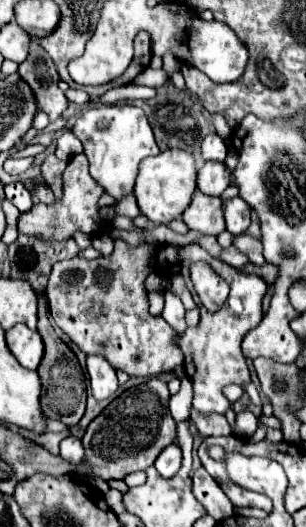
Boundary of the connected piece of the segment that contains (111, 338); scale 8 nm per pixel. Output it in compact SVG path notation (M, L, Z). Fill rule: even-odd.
M114 240L114 252L106 258L86 260L76 256L70 260L60 260L54 264L46 286L50 316L84 354L102 354L116 370L122 370L130 376L156 376L162 372L174 372L184 364L184 354L176 344L176 332L164 318L148 312L148 292L144 288L144 280L154 270L154 264L156 254L152 246L128 246L124 240Z

